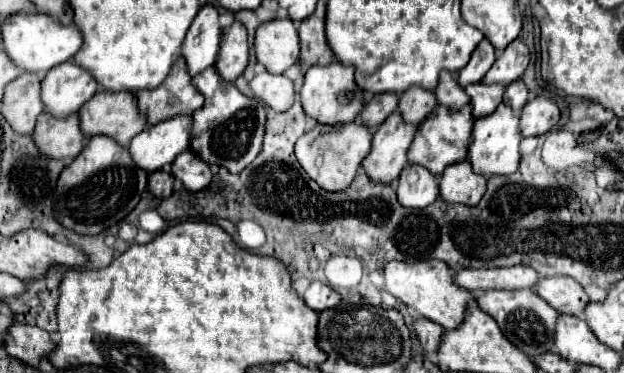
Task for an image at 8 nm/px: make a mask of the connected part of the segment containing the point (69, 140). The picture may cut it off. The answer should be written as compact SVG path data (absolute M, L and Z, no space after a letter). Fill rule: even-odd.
M41 113L33 133L33 141L39 153L59 161L75 159L83 149L83 135L79 131L77 119L77 113L69 115L67 119L57 119L49 113Z

